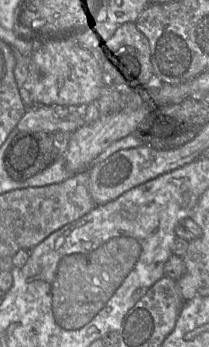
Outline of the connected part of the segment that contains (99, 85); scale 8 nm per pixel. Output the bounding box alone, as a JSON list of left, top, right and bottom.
[25,40,103,109]

